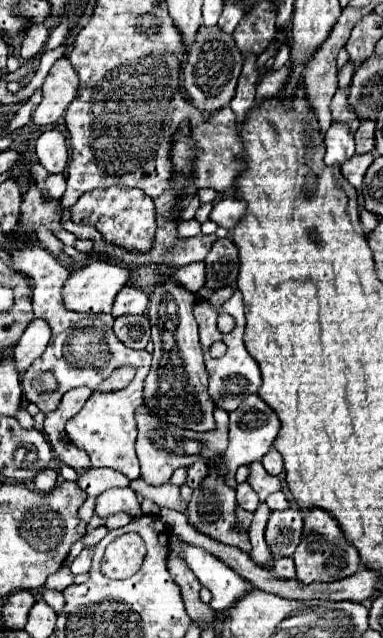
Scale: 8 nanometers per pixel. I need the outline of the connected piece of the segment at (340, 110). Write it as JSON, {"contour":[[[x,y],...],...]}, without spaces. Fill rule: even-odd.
{"contour":[[[339,89],[331,101],[331,113],[333,113],[333,121],[341,121],[347,123],[351,127],[351,133],[359,127],[359,117],[353,111],[353,107],[347,103],[347,89]]]}

